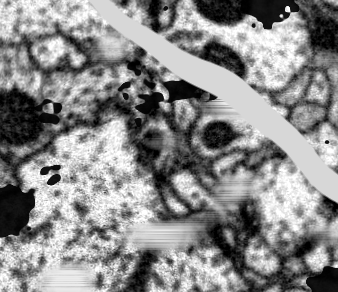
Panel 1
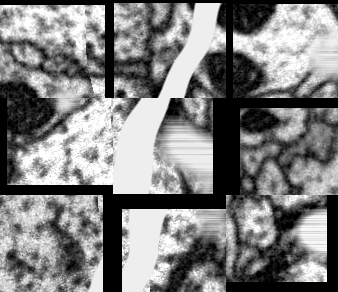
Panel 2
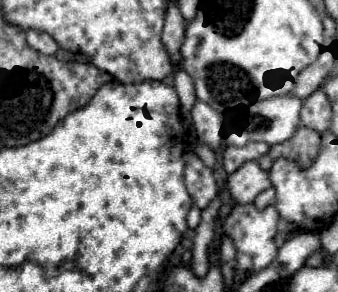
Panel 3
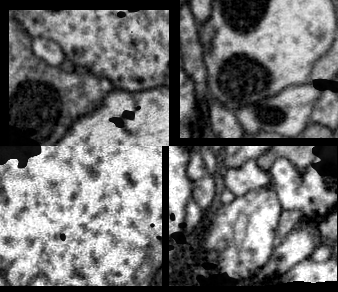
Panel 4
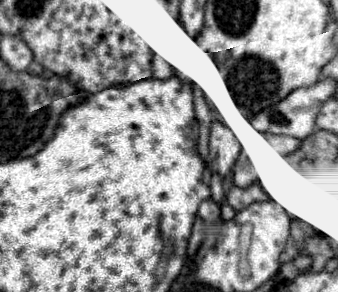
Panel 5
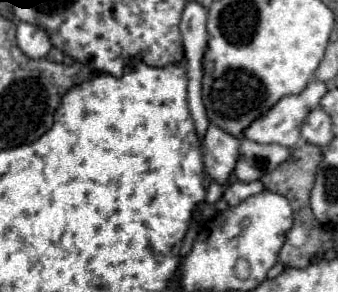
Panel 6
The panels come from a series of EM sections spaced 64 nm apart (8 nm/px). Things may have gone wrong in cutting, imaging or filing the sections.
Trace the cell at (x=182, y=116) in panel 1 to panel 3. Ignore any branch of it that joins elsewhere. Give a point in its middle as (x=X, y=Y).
(x=207, y=121)

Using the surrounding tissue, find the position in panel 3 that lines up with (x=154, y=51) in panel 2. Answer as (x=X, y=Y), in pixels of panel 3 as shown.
(x=165, y=64)

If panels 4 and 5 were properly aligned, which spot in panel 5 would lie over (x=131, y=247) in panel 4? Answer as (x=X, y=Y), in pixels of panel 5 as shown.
(x=143, y=257)

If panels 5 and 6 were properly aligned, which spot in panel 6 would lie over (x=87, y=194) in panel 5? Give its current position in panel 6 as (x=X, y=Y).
(x=80, y=192)

